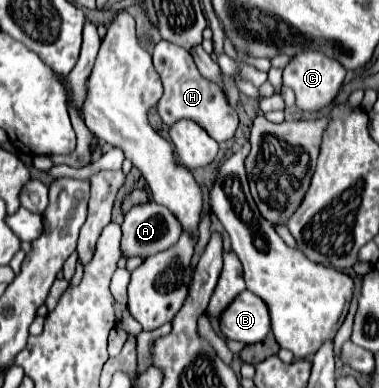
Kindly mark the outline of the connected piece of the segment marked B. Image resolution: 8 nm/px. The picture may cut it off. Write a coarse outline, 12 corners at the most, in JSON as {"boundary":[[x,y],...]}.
{"boundary":[[239,293],[219,317],[219,335],[259,343],[271,331],[267,305]]}

